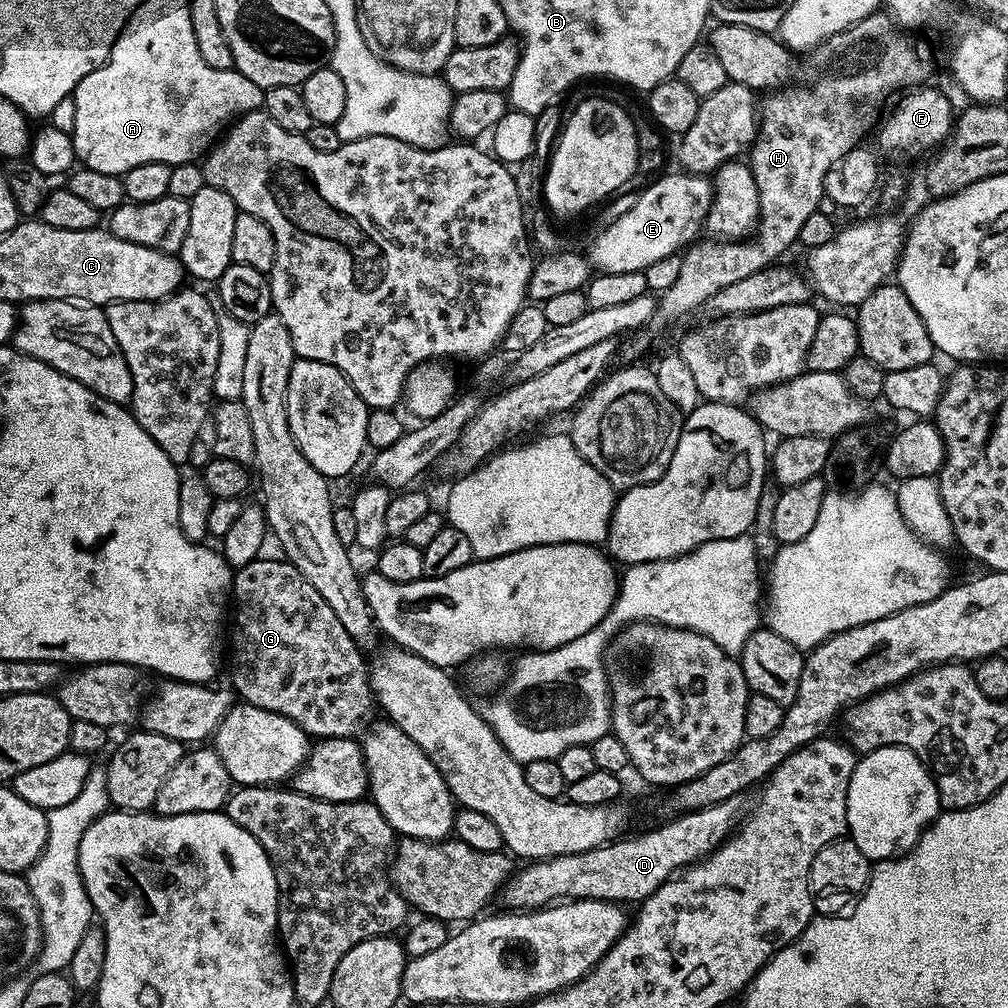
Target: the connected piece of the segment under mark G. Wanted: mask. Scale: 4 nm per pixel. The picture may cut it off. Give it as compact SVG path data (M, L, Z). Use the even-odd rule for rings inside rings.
M284 558L264 559L235 569L232 577L230 600L236 603L236 613L230 624L231 687L235 695L245 704L290 718L309 737L355 737L374 709L365 653L346 634L346 626L330 610L330 602L294 565Z

